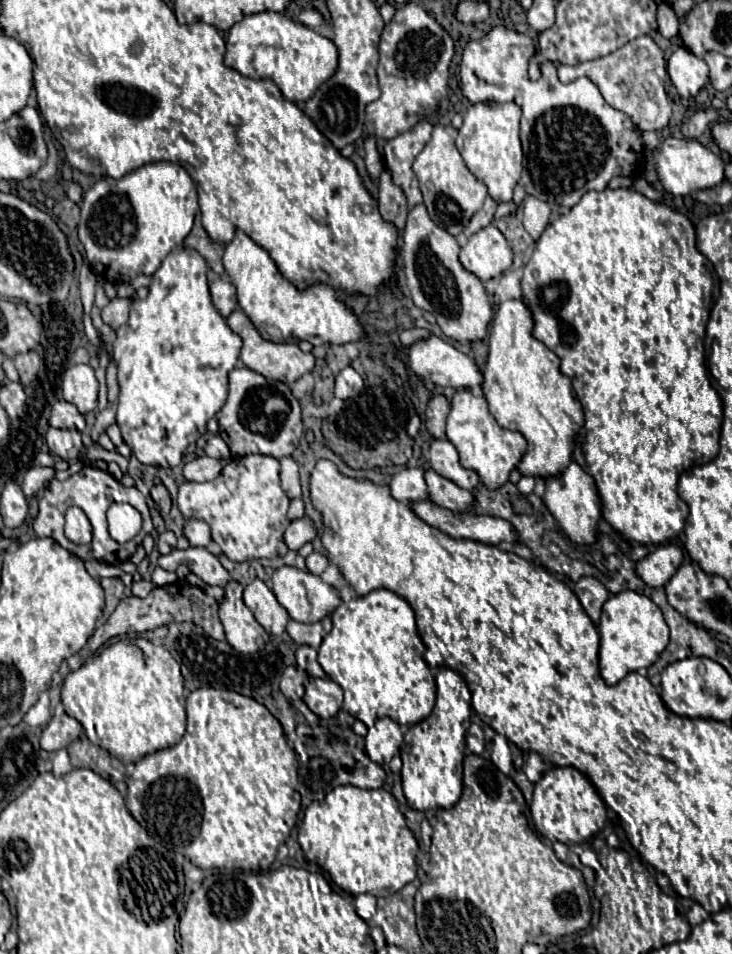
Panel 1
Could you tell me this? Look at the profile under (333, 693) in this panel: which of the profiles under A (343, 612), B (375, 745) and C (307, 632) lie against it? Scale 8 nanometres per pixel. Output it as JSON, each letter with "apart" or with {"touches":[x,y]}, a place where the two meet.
{"A":{"touches":[340,687]},"B":"apart","C":"apart"}

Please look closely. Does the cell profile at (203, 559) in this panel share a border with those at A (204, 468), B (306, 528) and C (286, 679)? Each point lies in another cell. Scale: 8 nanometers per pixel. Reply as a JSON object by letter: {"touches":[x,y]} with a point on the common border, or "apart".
{"A":"apart","B":"apart","C":"apart"}

